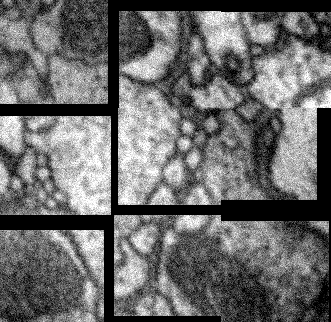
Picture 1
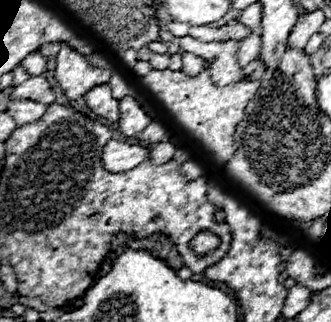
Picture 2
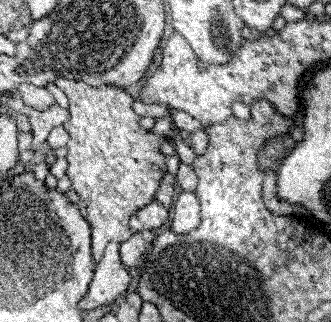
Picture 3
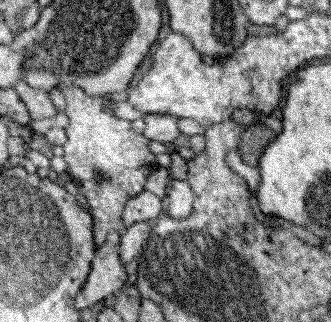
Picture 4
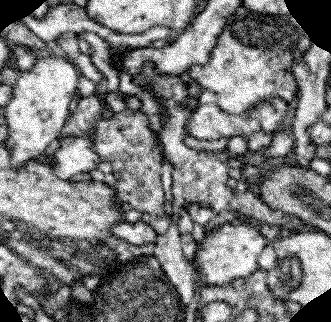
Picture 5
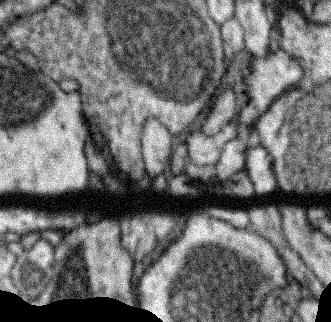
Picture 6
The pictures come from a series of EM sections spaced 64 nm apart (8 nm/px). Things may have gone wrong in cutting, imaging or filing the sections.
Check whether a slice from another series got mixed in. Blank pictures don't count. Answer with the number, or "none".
5

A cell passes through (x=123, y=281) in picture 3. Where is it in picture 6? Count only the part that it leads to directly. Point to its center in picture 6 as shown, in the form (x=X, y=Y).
(x=265, y=81)

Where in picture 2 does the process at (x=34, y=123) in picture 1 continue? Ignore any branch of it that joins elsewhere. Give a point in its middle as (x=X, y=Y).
(x=222, y=53)

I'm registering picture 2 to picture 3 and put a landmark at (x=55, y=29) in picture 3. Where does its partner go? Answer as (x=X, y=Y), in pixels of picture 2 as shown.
(x=303, y=104)

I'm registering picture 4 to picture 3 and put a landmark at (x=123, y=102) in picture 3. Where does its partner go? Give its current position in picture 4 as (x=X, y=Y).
(x=117, y=105)

